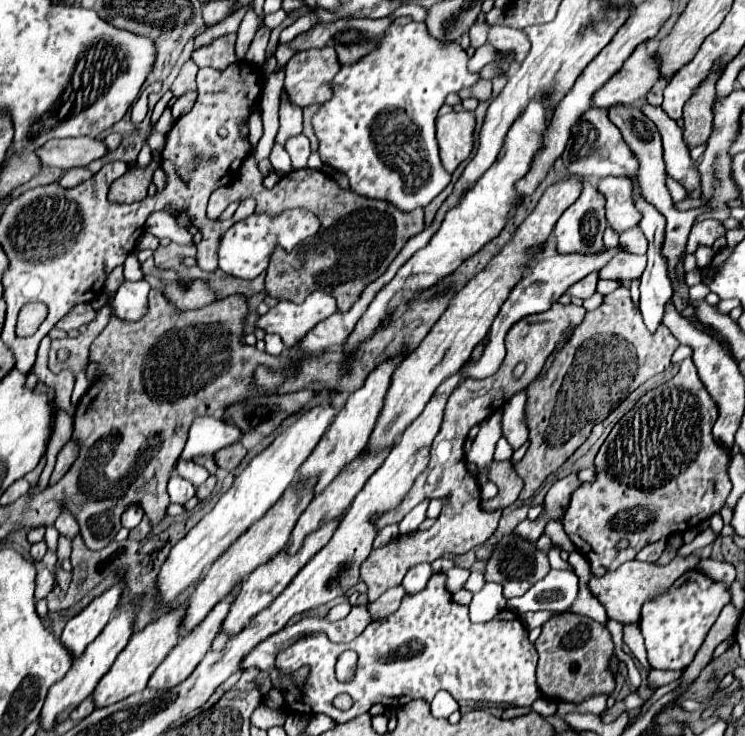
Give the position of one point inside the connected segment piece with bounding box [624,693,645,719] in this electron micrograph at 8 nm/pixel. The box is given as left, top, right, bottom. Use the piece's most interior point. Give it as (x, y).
(635, 704)

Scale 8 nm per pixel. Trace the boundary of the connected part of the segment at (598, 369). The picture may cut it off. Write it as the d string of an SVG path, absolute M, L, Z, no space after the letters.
M618 287L616 291L608 293L598 309L586 313L584 321L574 331L570 341L564 345L562 353L556 355L546 377L540 381L536 379L528 385L526 415L530 427L530 447L526 455L512 465L516 475L524 481L524 487L520 491L520 501L530 499L540 489L544 479L550 473L554 473L588 439L592 427L596 423L602 423L636 387L646 383L650 377L666 371L670 367L672 353L678 349L678 345L680 345L678 339L670 333L666 325L660 323L656 333L650 333L646 329L642 313L634 305L628 287Z

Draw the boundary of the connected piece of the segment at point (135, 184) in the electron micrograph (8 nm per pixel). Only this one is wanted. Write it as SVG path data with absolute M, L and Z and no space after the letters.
M154 153L154 163L148 169L142 171L140 167L136 167L136 169L132 169L132 173L126 173L120 179L116 179L110 185L108 201L110 203L142 201L146 197L146 191L148 191L148 185L152 181L152 173L156 167L160 167L160 153Z

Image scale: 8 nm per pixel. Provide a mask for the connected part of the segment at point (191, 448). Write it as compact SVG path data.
M198 417L188 433L186 449L180 459L194 459L196 455L212 455L218 449L242 441L242 431L234 423L224 423L218 417Z

